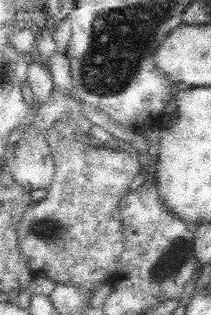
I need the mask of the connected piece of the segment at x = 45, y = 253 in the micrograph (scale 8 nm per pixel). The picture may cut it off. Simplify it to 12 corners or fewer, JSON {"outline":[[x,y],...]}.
{"outline":[[71,118],[16,232],[34,277],[90,296],[119,269],[141,151]]}

